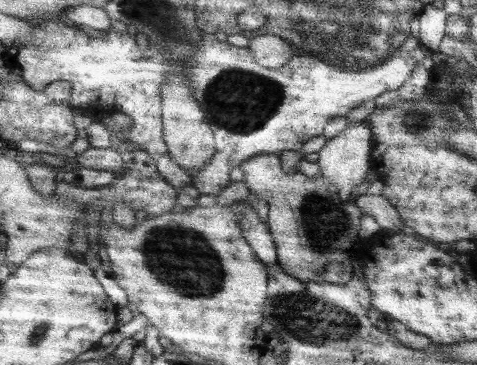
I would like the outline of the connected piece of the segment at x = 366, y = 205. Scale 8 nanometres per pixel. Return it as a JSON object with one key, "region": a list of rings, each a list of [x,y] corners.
{"region":[[[358,193],[354,199],[356,205],[370,215],[382,229],[402,229],[404,223],[398,219],[396,205],[386,197],[386,195],[370,195],[370,193]]]}

